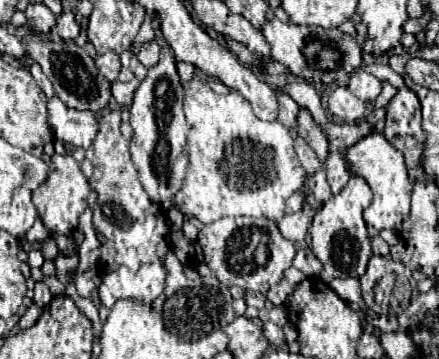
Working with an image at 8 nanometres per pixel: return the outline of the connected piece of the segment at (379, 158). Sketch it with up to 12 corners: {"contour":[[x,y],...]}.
{"contour":[[383,133],[347,149],[373,203],[369,227],[397,229],[409,217],[411,181],[403,153]]}

